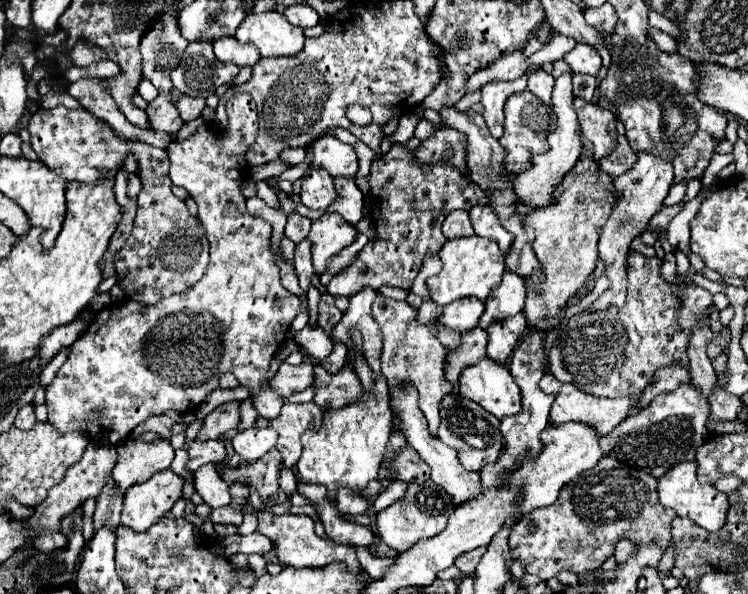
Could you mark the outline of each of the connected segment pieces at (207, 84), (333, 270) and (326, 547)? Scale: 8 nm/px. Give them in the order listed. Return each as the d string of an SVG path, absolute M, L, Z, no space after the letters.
M192 42L172 72L172 84L186 96L208 98L218 86L234 80L238 66L216 60L210 42Z
M358 232L358 236L356 236L356 240L348 246L348 248L344 248L340 254L336 254L332 260L330 260L330 264L328 264L328 270L320 276L320 282L326 286L330 280L332 280L332 276L334 274L338 274L340 270L344 270L346 266L350 266L350 262L354 260L354 256L364 248L364 244L368 242L368 236L366 234L362 234L362 232Z
M246 506L244 512L254 512L258 516L258 532L262 532L264 536L268 536L274 542L274 552L276 552L276 556L282 564L294 566L294 568L302 568L302 566L320 568L320 566L326 566L326 564L336 560L336 562L344 562L350 574L360 574L362 572L362 566L356 558L356 550L352 546L336 544L328 538L316 536L312 518L308 518L304 514L300 514L300 516L292 516L292 514L276 516L276 514L270 514L270 512L256 512L250 506Z

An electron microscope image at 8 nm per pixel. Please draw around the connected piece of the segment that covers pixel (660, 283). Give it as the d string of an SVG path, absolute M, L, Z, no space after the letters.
M630 252L628 256L628 296L624 306L610 306L606 310L598 312L580 312L574 314L564 330L560 330L556 342L550 348L550 372L560 380L574 384L576 388L582 388L584 392L590 392L594 396L638 396L652 380L654 372L666 364L686 364L686 348L690 334L680 326L678 310L680 302L676 296L672 296L670 286L666 280L662 280L660 274L660 258L648 258L640 252Z

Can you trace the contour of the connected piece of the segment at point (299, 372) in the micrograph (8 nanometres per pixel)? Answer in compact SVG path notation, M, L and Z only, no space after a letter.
M306 358L302 360L300 366L292 366L288 362L282 362L280 368L278 368L278 374L272 378L270 384L280 396L288 398L288 396L292 396L296 392L302 392L304 388L312 386L314 368L316 368L316 364L308 362Z

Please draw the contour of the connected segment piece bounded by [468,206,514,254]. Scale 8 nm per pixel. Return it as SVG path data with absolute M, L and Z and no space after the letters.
M474 206L468 214L470 214L470 220L472 220L476 236L494 240L500 246L502 254L510 252L514 236L508 230L504 230L502 220L498 218L498 214L494 212L492 206Z

